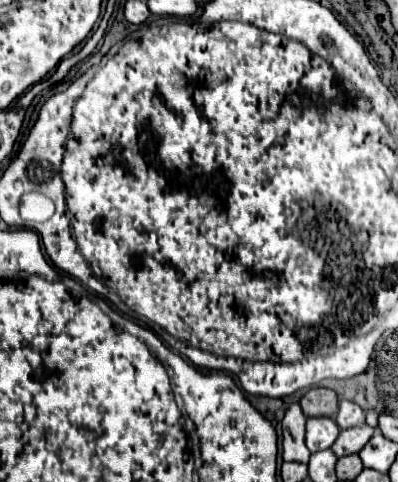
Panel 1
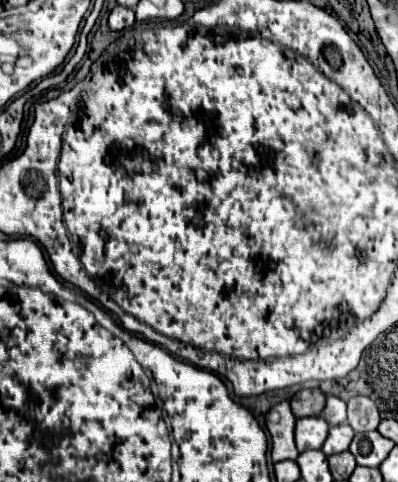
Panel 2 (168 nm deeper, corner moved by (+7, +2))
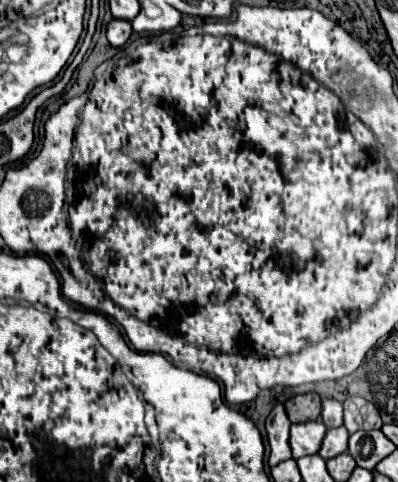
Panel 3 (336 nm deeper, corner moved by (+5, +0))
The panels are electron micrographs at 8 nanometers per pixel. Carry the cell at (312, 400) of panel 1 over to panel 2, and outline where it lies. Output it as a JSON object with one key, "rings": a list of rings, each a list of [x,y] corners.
{"rings":[[[312,388],[312,390],[300,390],[292,396],[290,406],[296,418],[304,418],[304,416],[320,416],[322,408],[326,404],[326,396],[322,390]]]}

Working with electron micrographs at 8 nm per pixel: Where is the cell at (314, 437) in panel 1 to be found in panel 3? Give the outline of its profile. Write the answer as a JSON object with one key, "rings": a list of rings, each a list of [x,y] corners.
{"rings":[[[320,420],[292,424],[290,446],[294,452],[294,460],[308,456],[308,454],[316,454],[320,450],[324,434],[326,434],[326,426]]]}

